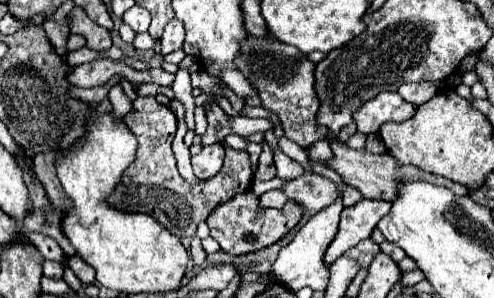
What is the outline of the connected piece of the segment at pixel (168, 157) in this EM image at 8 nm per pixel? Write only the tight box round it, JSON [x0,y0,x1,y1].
[111,96,251,238]

